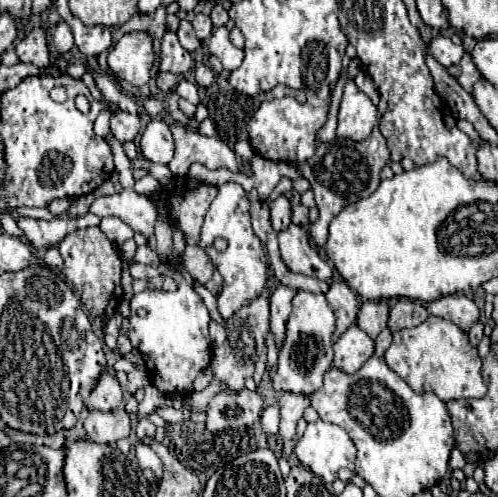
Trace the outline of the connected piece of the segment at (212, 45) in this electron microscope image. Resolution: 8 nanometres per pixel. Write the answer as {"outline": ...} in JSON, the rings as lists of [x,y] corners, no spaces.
{"outline":[[[215,28],[209,38],[209,53],[215,55],[225,70],[229,72],[239,68],[244,59],[243,49],[235,47],[229,39],[227,28]]]}

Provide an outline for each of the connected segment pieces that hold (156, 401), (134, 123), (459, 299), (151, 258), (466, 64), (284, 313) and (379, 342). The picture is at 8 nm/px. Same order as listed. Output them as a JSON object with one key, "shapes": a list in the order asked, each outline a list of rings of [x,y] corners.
{"shapes":[[[[152,384],[145,388],[143,400],[139,403],[138,411],[141,414],[149,414],[155,408],[164,404],[165,395],[161,394]]],[[[115,110],[113,116],[111,116],[111,132],[115,134],[115,138],[119,142],[133,140],[139,132],[139,126],[141,126],[139,114],[129,114],[129,112]]],[[[465,294],[441,296],[441,298],[427,304],[427,312],[433,316],[439,316],[443,320],[451,320],[463,332],[469,332],[471,324],[481,322],[479,306],[471,298],[467,298]]],[[[147,244],[137,246],[134,260],[140,264],[154,267],[158,267],[161,264],[171,265],[169,262],[161,262],[157,252],[152,251]]],[[[465,54],[465,56],[461,58],[459,66],[461,66],[461,74],[459,74],[457,82],[459,82],[467,92],[471,92],[473,84],[481,78],[481,74],[479,74],[479,70],[475,68],[475,64],[473,64],[473,60],[471,60],[469,54]]],[[[277,286],[269,298],[271,302],[271,334],[275,336],[277,348],[283,346],[285,340],[285,326],[287,326],[287,316],[291,314],[291,300],[295,296],[293,288],[287,286]]],[[[385,328],[381,334],[379,334],[379,338],[375,340],[375,356],[377,358],[383,358],[385,356],[385,350],[391,346],[391,330],[389,328]]]]}

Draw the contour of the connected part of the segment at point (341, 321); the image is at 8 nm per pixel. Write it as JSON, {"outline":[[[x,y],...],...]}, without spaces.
{"outline":[[[331,282],[331,288],[327,292],[327,304],[331,304],[331,310],[335,312],[335,332],[333,336],[341,336],[357,318],[359,312],[359,300],[355,296],[355,292],[343,282]]]}

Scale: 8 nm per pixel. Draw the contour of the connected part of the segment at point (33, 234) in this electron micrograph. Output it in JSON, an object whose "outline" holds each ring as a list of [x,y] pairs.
{"outline":[[[85,214],[79,218],[57,218],[57,220],[33,220],[33,218],[19,218],[19,228],[23,230],[25,238],[35,246],[37,250],[47,250],[51,246],[57,246],[63,236],[83,228],[83,226],[99,226],[101,218],[95,214]]]}

